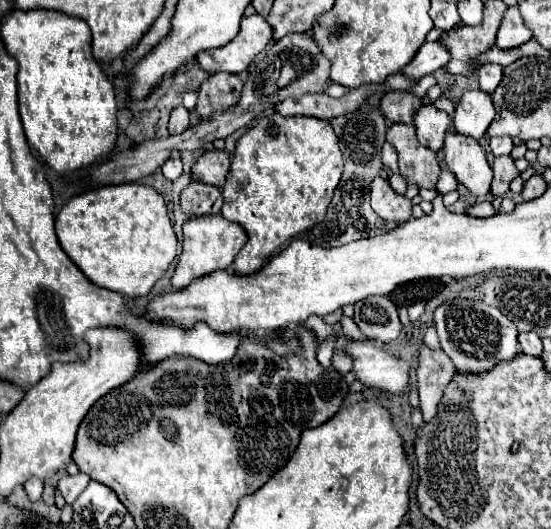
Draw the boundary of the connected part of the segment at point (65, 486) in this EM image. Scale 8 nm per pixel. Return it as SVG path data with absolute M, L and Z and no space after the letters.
M64 474L60 480L58 480L58 490L60 490L60 494L64 496L64 500L68 502L68 504L72 504L78 496L80 496L80 492L88 486L88 482L90 482L90 476L88 474L76 474L76 476L70 476L70 474Z

